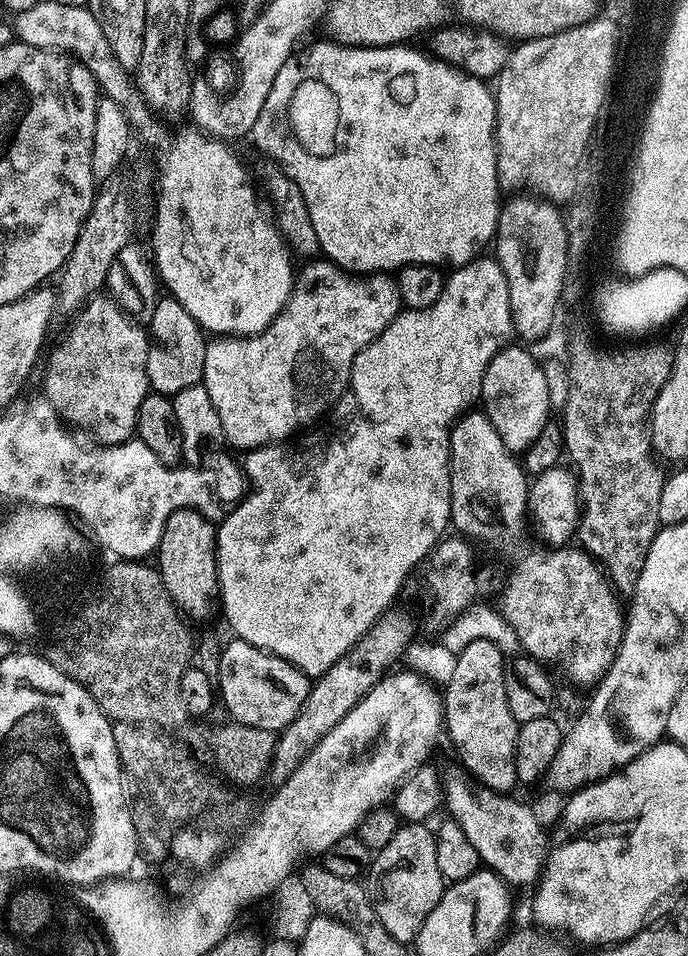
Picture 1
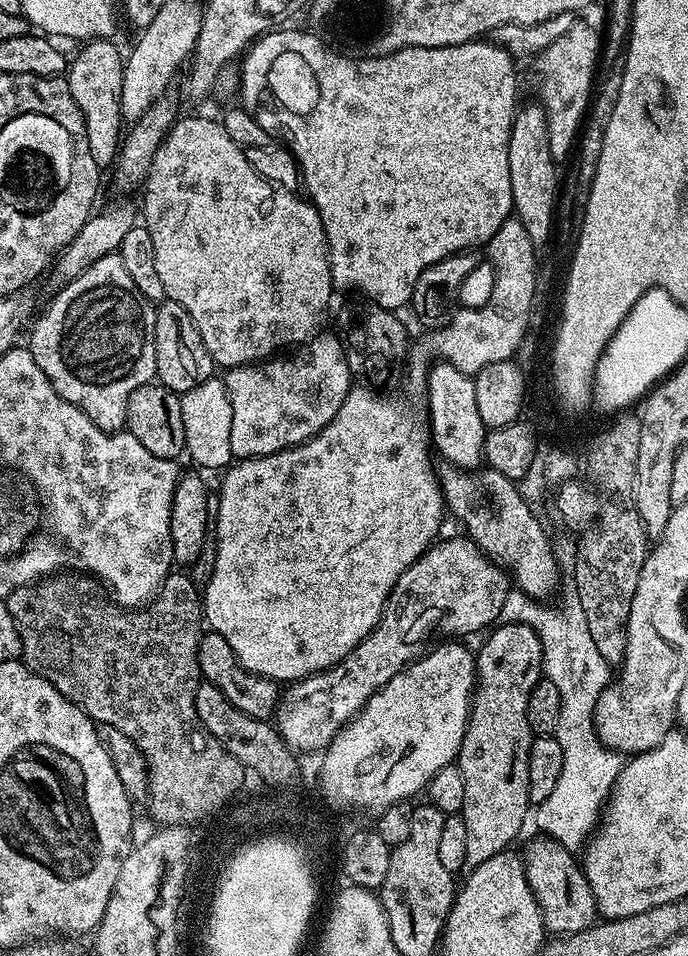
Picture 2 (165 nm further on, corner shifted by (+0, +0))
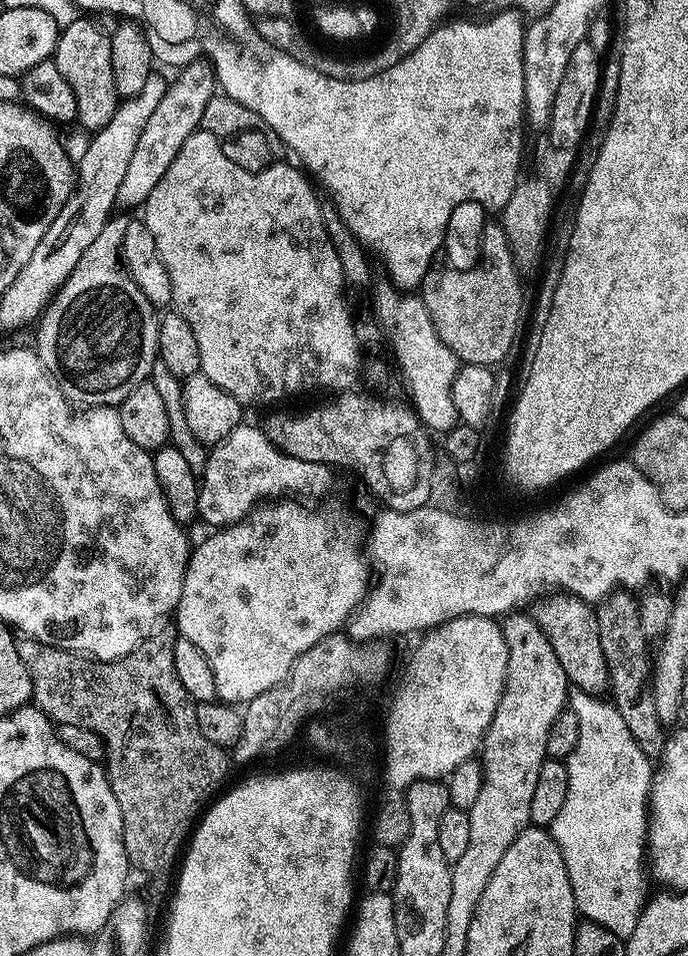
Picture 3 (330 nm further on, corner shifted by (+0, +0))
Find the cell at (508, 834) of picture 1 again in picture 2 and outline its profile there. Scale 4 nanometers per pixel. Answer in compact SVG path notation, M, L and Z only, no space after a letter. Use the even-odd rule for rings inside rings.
M539 838L532 840L522 851L524 873L530 882L530 890L540 907L544 927L556 936L572 936L597 923L596 899L590 890L590 882L584 876L581 865L572 858L573 853L556 840Z

